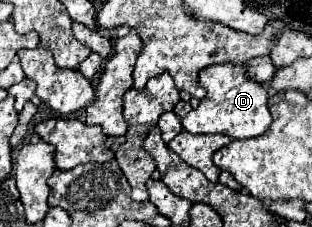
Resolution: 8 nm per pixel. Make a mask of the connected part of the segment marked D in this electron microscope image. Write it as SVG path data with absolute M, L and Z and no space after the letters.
M209 65L199 73L199 85L207 91L199 107L181 119L181 125L189 133L223 133L233 139L251 139L263 135L271 125L271 113L267 107L269 93L263 83L247 77L247 65Z

